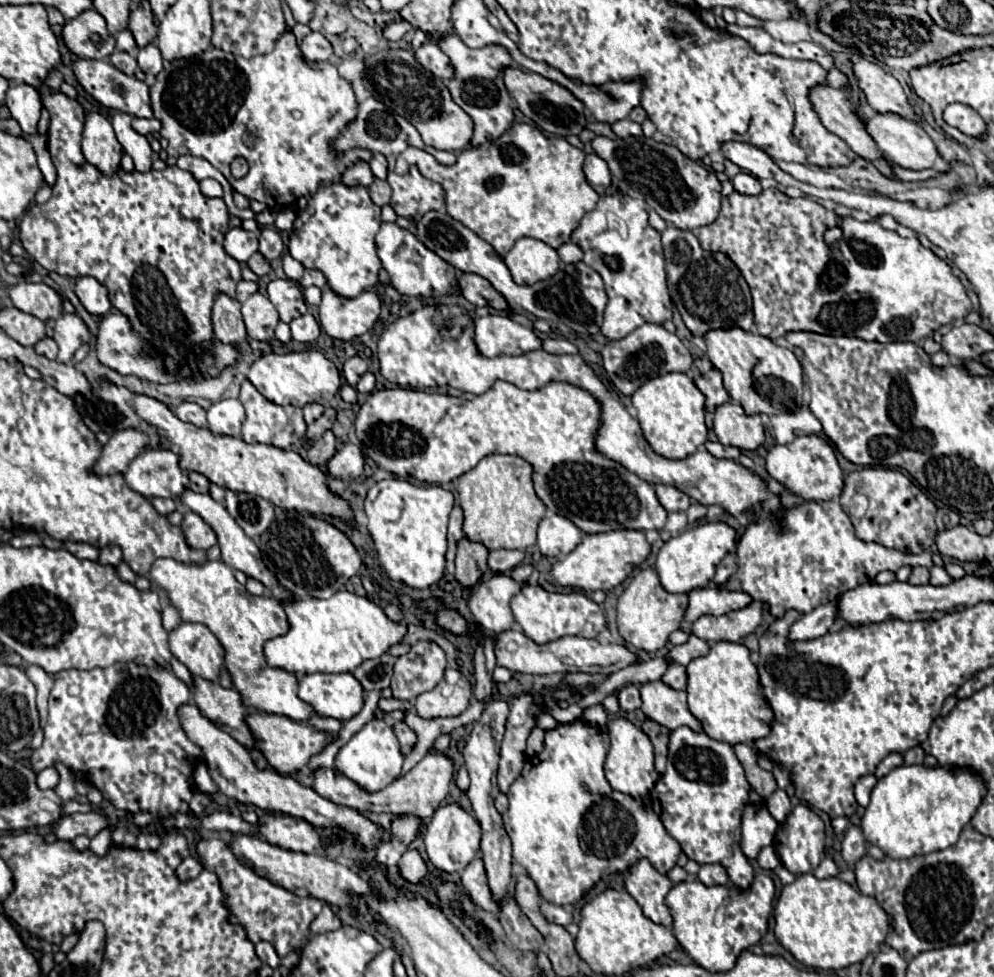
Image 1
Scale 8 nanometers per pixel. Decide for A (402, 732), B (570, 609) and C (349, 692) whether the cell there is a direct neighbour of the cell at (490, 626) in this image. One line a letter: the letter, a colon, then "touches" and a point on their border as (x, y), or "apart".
A: apart
B: touches (510, 605)
C: apart

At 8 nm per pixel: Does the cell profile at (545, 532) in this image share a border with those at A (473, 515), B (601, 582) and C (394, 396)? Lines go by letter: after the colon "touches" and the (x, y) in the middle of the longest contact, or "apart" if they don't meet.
A: touches (535, 529)
B: touches (573, 548)
C: touches (568, 520)

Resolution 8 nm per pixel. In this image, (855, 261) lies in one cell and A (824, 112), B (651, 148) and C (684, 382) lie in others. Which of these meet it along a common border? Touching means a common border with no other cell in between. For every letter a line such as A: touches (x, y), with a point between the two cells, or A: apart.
A: apart
B: touches (714, 219)
C: apart

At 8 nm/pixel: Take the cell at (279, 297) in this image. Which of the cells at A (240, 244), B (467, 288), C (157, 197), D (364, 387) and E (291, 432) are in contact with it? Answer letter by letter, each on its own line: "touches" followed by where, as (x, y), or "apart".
A: apart
B: apart
C: apart
D: apart
E: apart

